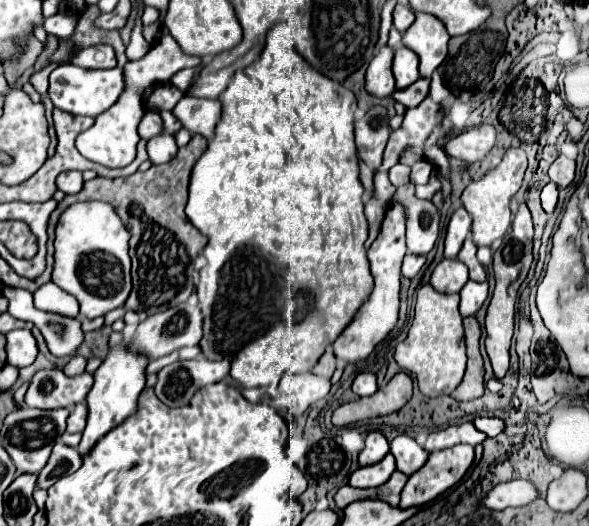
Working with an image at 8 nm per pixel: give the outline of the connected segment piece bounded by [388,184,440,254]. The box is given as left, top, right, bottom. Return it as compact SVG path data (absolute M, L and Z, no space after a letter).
M414 184L400 186L388 204L402 204L406 212L406 246L412 254L428 254L438 238L438 208L414 194Z

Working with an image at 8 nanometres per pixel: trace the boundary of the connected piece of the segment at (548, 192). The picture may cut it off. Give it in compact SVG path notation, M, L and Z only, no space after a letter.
M548 182L542 190L542 208L546 214L552 214L552 210L556 208L558 202L558 186L554 182Z

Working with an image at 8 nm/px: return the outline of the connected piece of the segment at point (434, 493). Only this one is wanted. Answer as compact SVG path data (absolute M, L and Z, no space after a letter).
M452 446L448 450L436 450L428 456L426 464L414 472L404 490L400 506L422 506L458 484L474 460L472 446Z

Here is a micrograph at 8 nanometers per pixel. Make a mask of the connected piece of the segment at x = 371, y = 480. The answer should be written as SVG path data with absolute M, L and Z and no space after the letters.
M388 454L388 456L382 458L378 464L364 466L364 468L358 468L356 472L352 472L352 474L350 474L350 486L354 486L354 488L380 486L380 484L388 482L388 478L392 476L394 470L396 470L394 456Z

